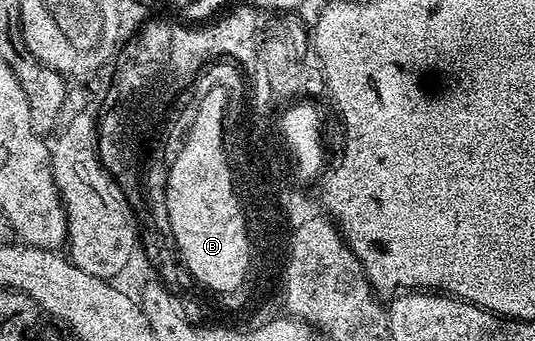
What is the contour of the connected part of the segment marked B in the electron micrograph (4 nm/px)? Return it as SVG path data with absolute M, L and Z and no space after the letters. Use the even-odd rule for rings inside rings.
M210 91L205 97L205 101L197 100L186 140L174 160L168 163L166 200L177 255L191 280L221 293L242 279L242 267L246 267L246 235L242 235L242 215L238 215L234 195L230 195L230 175L226 175L226 163L222 163L224 134L218 127L222 127L222 116L228 113L222 107L222 91Z

